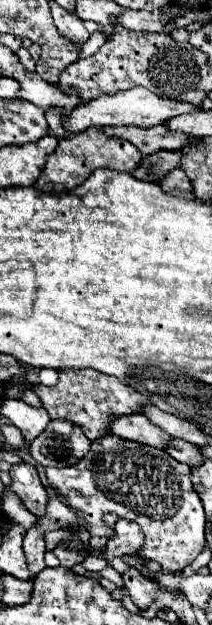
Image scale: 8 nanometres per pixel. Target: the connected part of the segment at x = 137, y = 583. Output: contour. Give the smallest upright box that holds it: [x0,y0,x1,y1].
[122,569,158,609]

